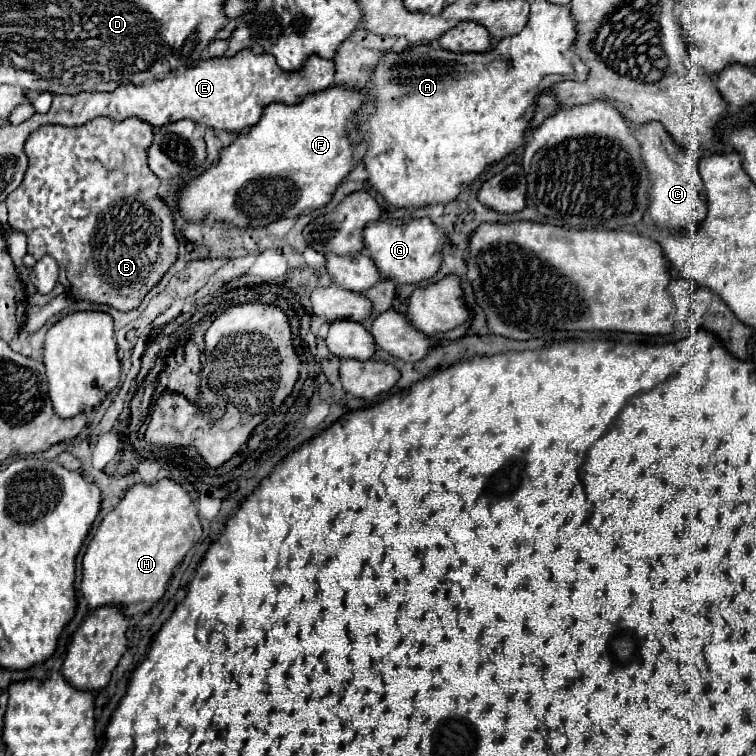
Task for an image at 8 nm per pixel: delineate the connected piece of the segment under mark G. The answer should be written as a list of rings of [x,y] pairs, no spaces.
[[[416,218],[408,224],[378,220],[364,228],[364,244],[384,278],[396,280],[398,284],[418,284],[430,280],[438,272],[442,264],[442,248],[448,244],[448,238],[430,218]]]

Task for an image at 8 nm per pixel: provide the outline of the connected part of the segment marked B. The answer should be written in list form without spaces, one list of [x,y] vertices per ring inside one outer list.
[[[94,118],[78,128],[52,124],[38,128],[28,138],[26,154],[30,164],[20,188],[6,200],[8,222],[14,232],[26,236],[28,252],[36,260],[42,254],[50,254],[58,262],[60,284],[70,296],[128,312],[138,308],[142,298],[160,284],[162,276],[176,262],[174,214],[158,194],[160,180],[148,168],[150,144],[152,126],[140,118],[126,118],[122,122]]]

